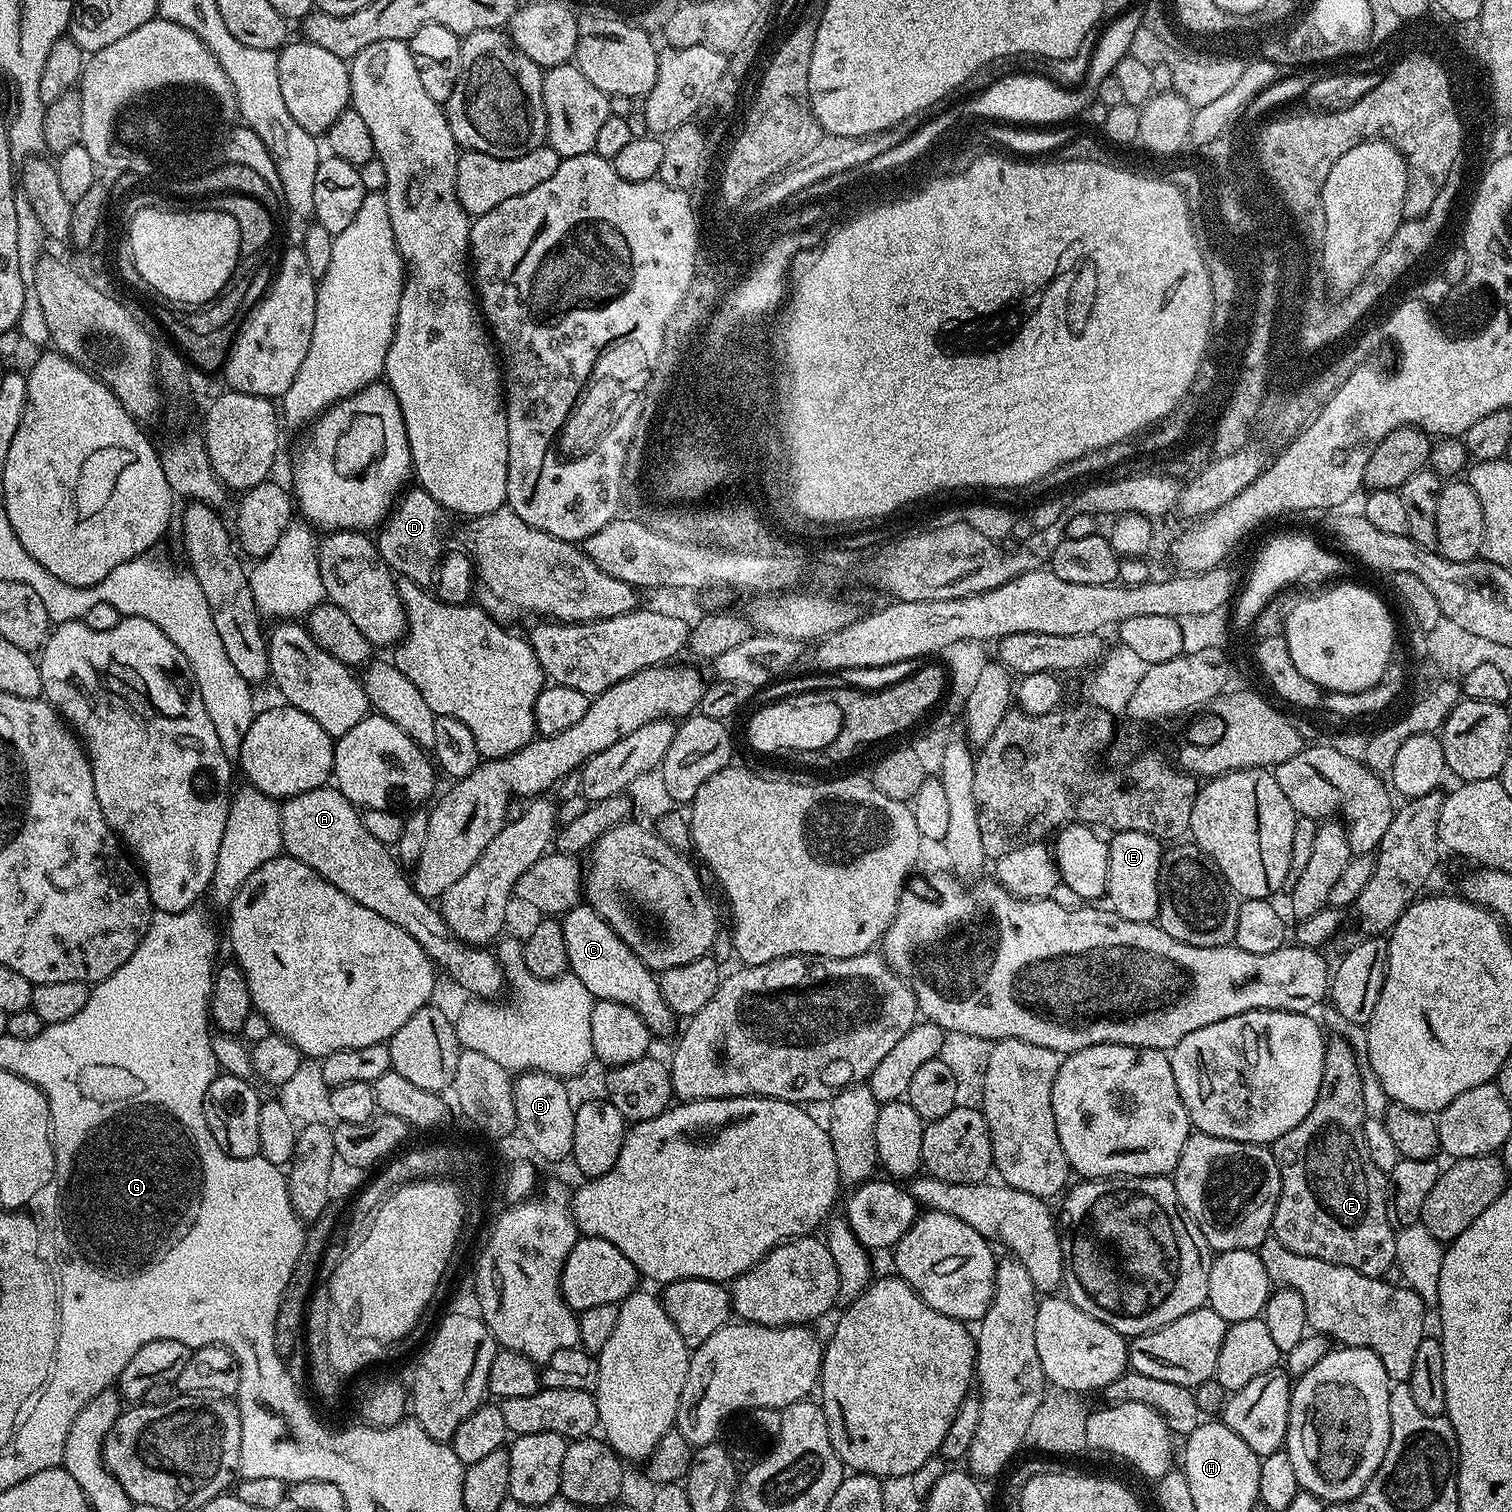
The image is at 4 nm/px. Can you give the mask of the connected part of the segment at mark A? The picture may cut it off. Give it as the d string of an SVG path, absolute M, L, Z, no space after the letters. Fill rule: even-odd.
M325 786L317 788L314 792L291 796L289 800L280 804L280 817L282 818L283 851L287 855L306 862L306 866L310 866L315 872L322 874L322 878L326 878L331 884L338 886L338 890L342 890L342 894L346 894L350 898L354 898L354 902L374 910L374 914L382 914L382 918L386 918L386 922L394 922L394 926L406 930L406 934L410 934L410 938L414 938L414 942L418 942L418 946L422 946L422 950L426 950L426 954L433 960L435 967L440 970L445 968L454 983L461 984L466 991L472 992L468 994L476 998L496 998L499 997L496 995L500 991L505 991L504 968L500 964L497 953L484 946L465 944L463 940L457 940L453 936L439 911L414 891L409 877L407 880L400 873L401 865L390 851L389 845L378 842L378 838L374 838L374 834L370 834L370 830L366 830L361 809L349 802L340 793L339 788Z

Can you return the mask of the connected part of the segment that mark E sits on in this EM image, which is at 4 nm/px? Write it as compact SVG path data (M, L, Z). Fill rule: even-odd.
M1118 832L1107 841L1108 891L1111 911L1130 922L1153 923L1160 914L1161 841L1141 832Z

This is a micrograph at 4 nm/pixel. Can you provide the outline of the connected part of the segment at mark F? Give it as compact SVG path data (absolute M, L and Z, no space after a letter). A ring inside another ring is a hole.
M1332 1038L1324 1049L1324 1081L1314 1110L1294 1126L1276 1143L1271 1145L1272 1156L1280 1167L1280 1197L1274 1210L1271 1235L1286 1250L1310 1258L1322 1258L1338 1266L1350 1266L1367 1276L1383 1277L1393 1271L1396 1262L1397 1229L1390 1219L1390 1180L1374 1162L1366 1150L1363 1104L1365 1073L1360 1072L1356 1061L1358 1052L1346 1039Z

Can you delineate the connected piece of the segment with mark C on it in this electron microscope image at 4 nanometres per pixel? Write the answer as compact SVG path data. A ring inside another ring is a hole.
M581 902L569 912L563 913L562 923L571 975L580 979L582 986L590 990L593 998L630 1006L653 1034L671 1030L674 1013L668 1009L657 973L636 957L634 950L630 950L630 946L626 946L626 942L614 934L612 927L587 902Z

